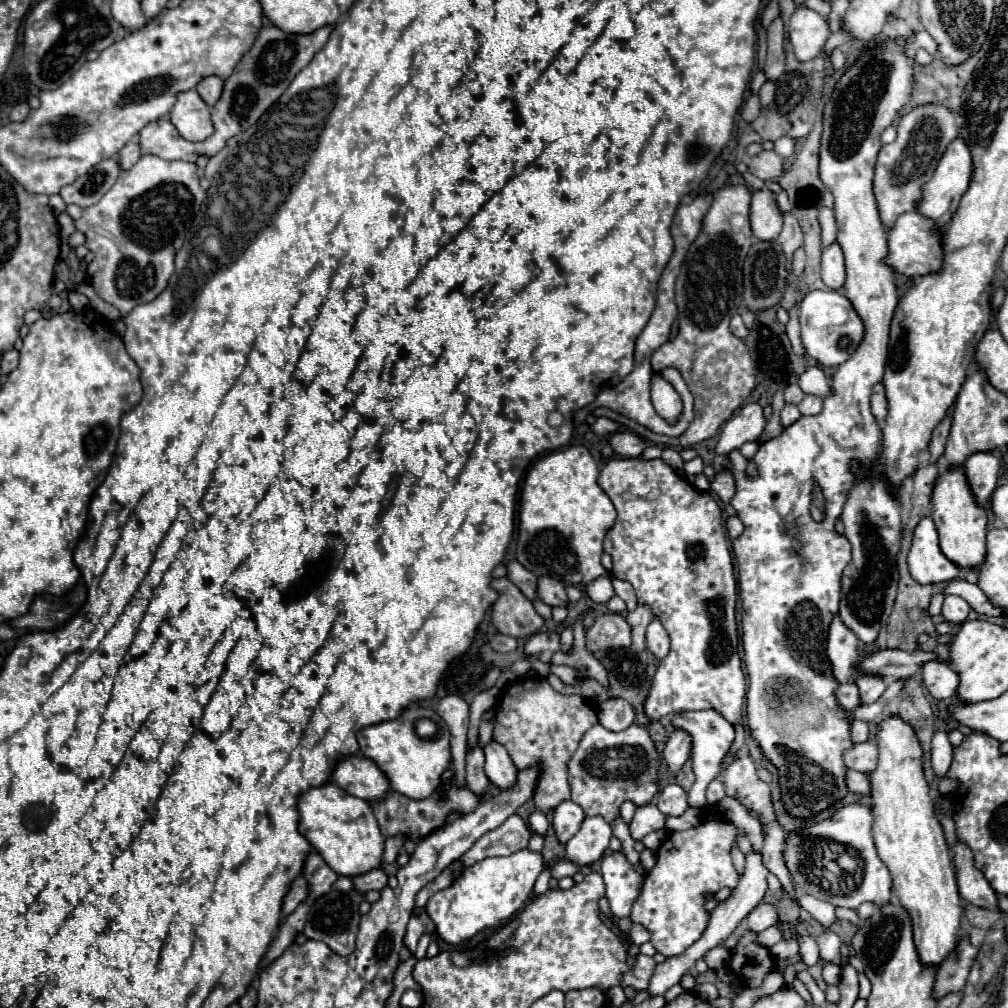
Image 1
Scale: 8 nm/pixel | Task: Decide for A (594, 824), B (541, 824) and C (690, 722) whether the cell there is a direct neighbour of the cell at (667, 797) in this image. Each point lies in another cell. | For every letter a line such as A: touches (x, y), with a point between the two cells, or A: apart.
A: apart
B: apart
C: touches (687, 800)

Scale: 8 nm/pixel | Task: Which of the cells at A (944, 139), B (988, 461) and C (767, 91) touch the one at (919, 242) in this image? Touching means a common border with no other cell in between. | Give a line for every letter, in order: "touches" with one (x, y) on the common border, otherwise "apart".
A: touches (899, 216)
B: apart
C: apart

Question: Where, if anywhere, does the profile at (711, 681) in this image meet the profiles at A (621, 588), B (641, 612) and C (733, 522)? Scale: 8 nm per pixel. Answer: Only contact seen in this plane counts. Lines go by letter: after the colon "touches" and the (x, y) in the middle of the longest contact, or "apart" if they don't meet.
A: touches (631, 586)
B: touches (649, 608)
C: touches (726, 529)

